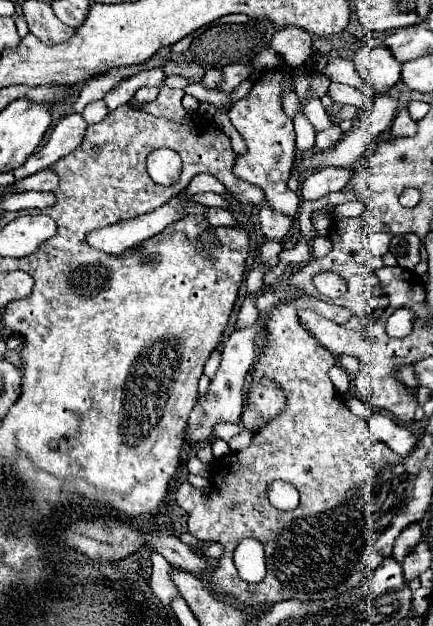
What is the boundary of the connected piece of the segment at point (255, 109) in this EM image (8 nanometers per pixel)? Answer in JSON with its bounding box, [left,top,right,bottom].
[229,71,300,218]

